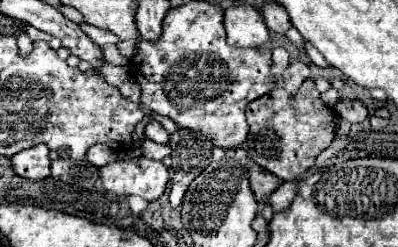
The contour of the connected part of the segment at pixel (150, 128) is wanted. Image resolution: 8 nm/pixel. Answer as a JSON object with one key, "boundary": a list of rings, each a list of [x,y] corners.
{"boundary":[[[154,120],[146,124],[146,132],[144,132],[144,134],[146,134],[148,140],[154,140],[154,142],[158,142],[158,144],[166,144],[168,138],[170,138],[170,134],[168,134],[158,122],[154,122]]]}

